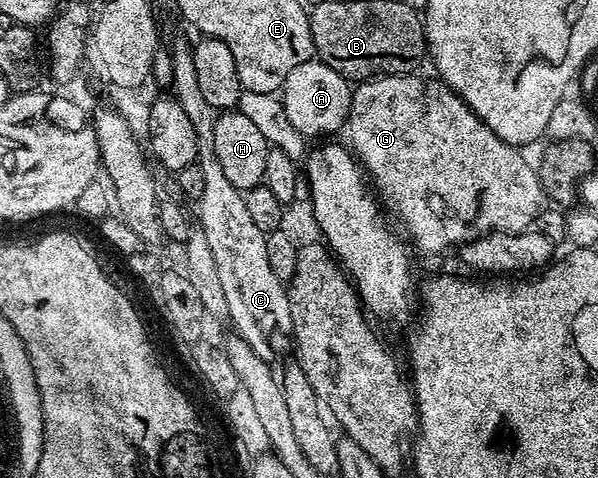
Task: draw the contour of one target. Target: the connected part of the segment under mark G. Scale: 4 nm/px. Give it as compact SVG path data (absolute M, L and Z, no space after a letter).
M408 74L406 76L372 76L370 80L356 83L353 88L352 104L349 106L345 125L345 133L347 132L348 140L346 140L346 143L350 146L354 155L365 169L366 175L369 177L378 199L382 201L386 207L388 204L388 206L399 215L400 222L407 227L408 233L406 232L406 235L409 237L410 243L414 245L416 249L419 247L423 252L443 252L446 248L451 247L454 249L456 246L469 244L472 240L482 240L491 232L528 231L528 229L534 225L531 223L533 223L534 220L536 223L536 221L540 219L541 213L545 208L545 203L543 204L543 200L545 201L545 189L536 165L534 168L534 166L519 153L522 151L520 151L516 145L507 144L501 138L497 138L497 134L493 134L493 130L489 130L489 126L481 120L477 113L475 113L448 84L444 84L443 81L438 78L426 80L425 77L419 75L420 74Z

